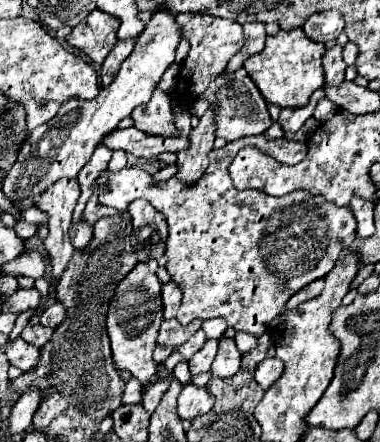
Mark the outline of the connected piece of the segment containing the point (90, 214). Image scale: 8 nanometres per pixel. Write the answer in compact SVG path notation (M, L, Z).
M95 186L95 192L93 192L93 196L91 196L91 200L87 202L87 208L85 208L85 212L83 212L83 220L87 220L89 224L95 224L99 218L103 218L103 216L115 216L115 214L121 214L121 212L117 212L117 210L113 210L113 208L103 208L103 206L99 206L97 202L97 186Z

